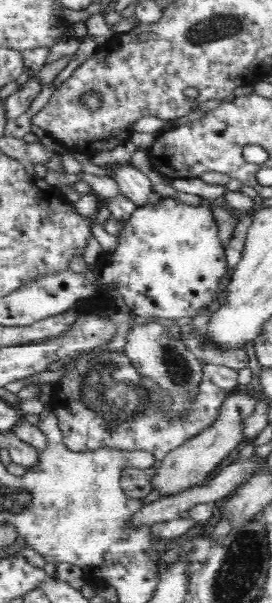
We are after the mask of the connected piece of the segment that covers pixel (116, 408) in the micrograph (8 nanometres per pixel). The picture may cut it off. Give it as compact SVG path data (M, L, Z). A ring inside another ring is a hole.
M106 349L96 356L88 356L90 352L69 359L61 366L64 372L59 381L50 386L51 401L48 405L55 411L64 443L74 452L111 446L152 453L155 458L153 465L130 467L124 470L121 478L122 488L130 497L146 498L154 490L152 478L164 458L171 450L212 424L227 393L203 378L189 407L179 415L170 415L164 409L168 392L156 383L156 379L140 375L125 351Z

